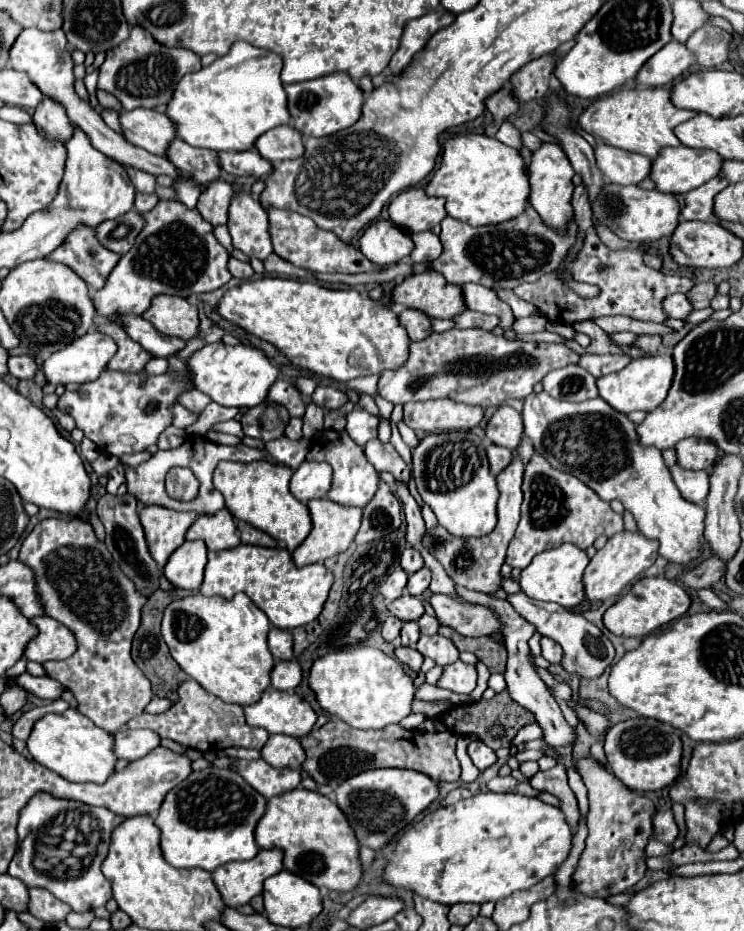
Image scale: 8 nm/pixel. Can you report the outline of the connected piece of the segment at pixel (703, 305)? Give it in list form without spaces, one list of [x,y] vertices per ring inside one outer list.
[[[697,283],[687,291],[687,299],[691,301],[693,309],[707,309],[711,299],[717,295],[717,285],[713,283]]]

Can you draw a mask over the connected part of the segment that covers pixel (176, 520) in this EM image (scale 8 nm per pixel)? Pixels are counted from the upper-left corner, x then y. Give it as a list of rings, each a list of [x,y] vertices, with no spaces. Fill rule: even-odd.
[[[145,507],[141,511],[141,527],[157,567],[165,567],[169,555],[183,545],[185,533],[195,519],[197,513],[177,513],[165,507]]]

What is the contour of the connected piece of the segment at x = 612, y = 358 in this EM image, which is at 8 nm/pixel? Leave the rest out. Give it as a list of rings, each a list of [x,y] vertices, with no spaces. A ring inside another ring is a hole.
[[[583,353],[579,355],[579,367],[587,369],[593,377],[601,377],[613,371],[623,369],[627,363],[631,361],[631,357],[627,355],[593,355],[593,353]]]

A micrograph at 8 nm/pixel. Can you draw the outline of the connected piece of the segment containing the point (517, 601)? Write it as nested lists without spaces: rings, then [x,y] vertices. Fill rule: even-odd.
[[[523,591],[507,595],[507,601],[513,605],[513,609],[531,625],[535,625],[535,629],[541,635],[547,635],[551,639],[555,639],[561,647],[563,647],[563,661],[561,665],[569,671],[575,673],[579,677],[587,677],[587,679],[595,679],[601,675],[601,671],[605,671],[605,667],[611,665],[613,657],[615,657],[615,649],[611,645],[611,641],[593,625],[589,623],[585,617],[571,613],[565,607],[559,607],[557,603],[545,603],[545,601],[537,601],[527,597]]]

